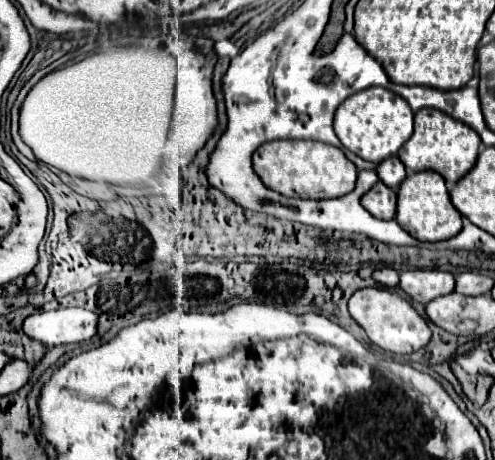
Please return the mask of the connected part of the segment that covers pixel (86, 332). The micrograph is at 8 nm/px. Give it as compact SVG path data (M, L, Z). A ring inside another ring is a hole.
M60 308L28 316L22 328L30 338L46 346L78 344L96 336L98 314L86 308Z

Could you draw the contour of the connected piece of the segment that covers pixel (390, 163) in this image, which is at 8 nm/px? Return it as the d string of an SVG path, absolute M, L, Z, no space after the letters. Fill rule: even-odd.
M390 156L384 162L380 162L376 172L378 172L380 180L390 188L398 188L402 184L402 180L406 178L406 166L402 164L402 160L398 156Z

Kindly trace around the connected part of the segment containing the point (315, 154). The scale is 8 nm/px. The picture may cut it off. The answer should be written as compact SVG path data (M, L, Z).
M274 140L262 144L252 156L254 172L260 180L284 194L294 198L338 198L354 190L356 166L336 146L316 140Z

